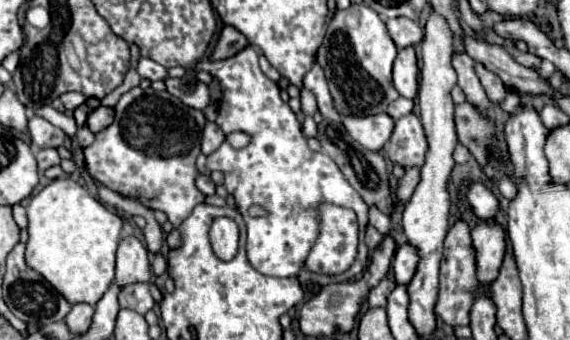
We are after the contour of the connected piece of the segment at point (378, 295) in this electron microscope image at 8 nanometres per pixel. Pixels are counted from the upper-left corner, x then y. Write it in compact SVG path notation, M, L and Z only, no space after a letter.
M383 279L377 287L373 287L373 289L369 291L369 299L367 299L369 307L371 307L371 309L385 307L385 305L387 305L387 297L391 295L391 289L395 289L395 281L391 281L391 279Z

